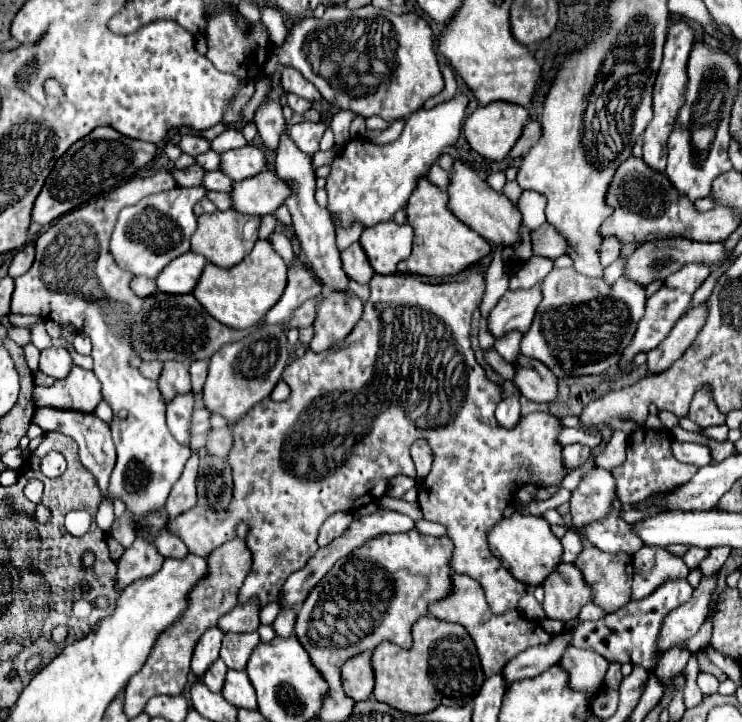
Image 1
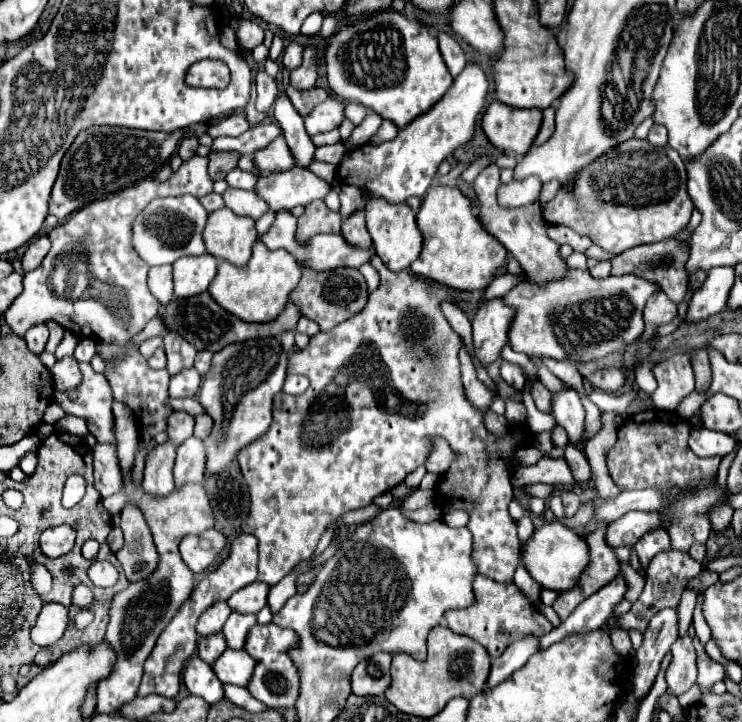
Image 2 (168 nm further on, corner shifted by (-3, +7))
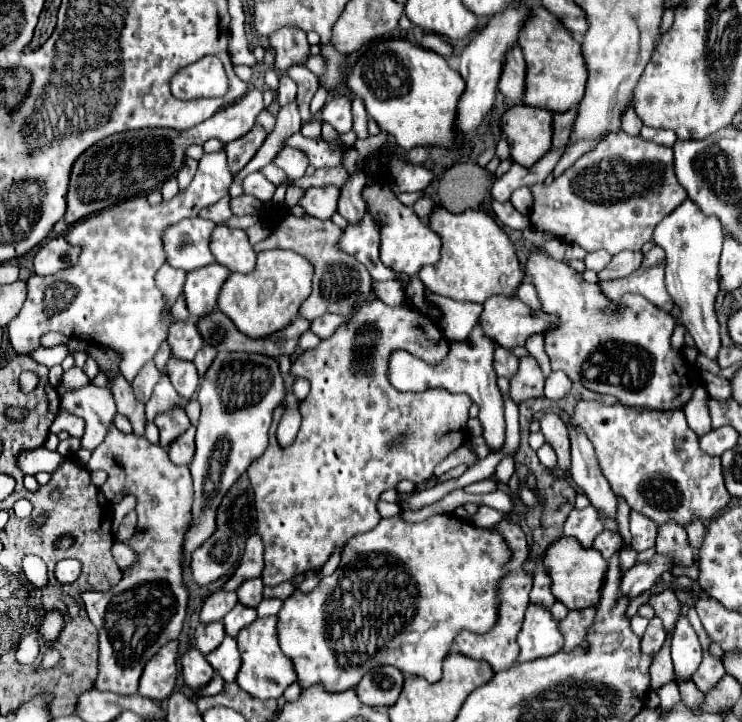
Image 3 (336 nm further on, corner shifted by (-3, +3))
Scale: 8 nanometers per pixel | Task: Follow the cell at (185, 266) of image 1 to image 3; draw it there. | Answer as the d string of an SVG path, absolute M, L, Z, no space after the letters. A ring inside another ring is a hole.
M211 263L203 269L187 273L183 295L191 317L205 317L217 309L217 297L227 277L229 269L219 263Z

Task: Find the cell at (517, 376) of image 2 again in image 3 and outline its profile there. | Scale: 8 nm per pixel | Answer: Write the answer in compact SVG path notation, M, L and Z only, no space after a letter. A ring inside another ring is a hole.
M495 345L495 357L493 357L493 367L499 377L513 377L517 373L517 357L499 345Z

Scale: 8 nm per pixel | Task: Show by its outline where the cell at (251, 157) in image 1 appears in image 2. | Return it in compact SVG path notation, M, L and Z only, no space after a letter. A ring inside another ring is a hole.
M277 137L275 141L271 141L271 145L255 151L253 153L253 163L261 173L285 171L285 169L295 167L295 161L293 161L291 151L289 151L283 137Z

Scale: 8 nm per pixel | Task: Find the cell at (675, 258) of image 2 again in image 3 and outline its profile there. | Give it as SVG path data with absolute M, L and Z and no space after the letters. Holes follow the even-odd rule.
M623 251L623 253L617 253L611 263L599 271L599 281L607 281L607 279L619 279L619 277L627 277L631 271L635 271L639 265L641 265L641 259L643 259L643 253L641 251Z

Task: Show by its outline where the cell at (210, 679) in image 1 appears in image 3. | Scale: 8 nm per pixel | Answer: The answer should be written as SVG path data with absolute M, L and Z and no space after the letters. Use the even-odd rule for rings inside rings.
M221 621L211 623L211 625L199 623L197 629L195 629L195 647L203 655L209 655L215 647L219 647L219 643L223 641L223 637L225 637L225 629L223 629Z

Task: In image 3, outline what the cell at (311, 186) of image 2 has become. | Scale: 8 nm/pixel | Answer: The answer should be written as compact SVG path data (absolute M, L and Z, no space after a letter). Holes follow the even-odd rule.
M323 185L323 187L311 187L305 191L299 205L305 209L307 215L317 219L331 219L337 211L337 187L335 185Z

